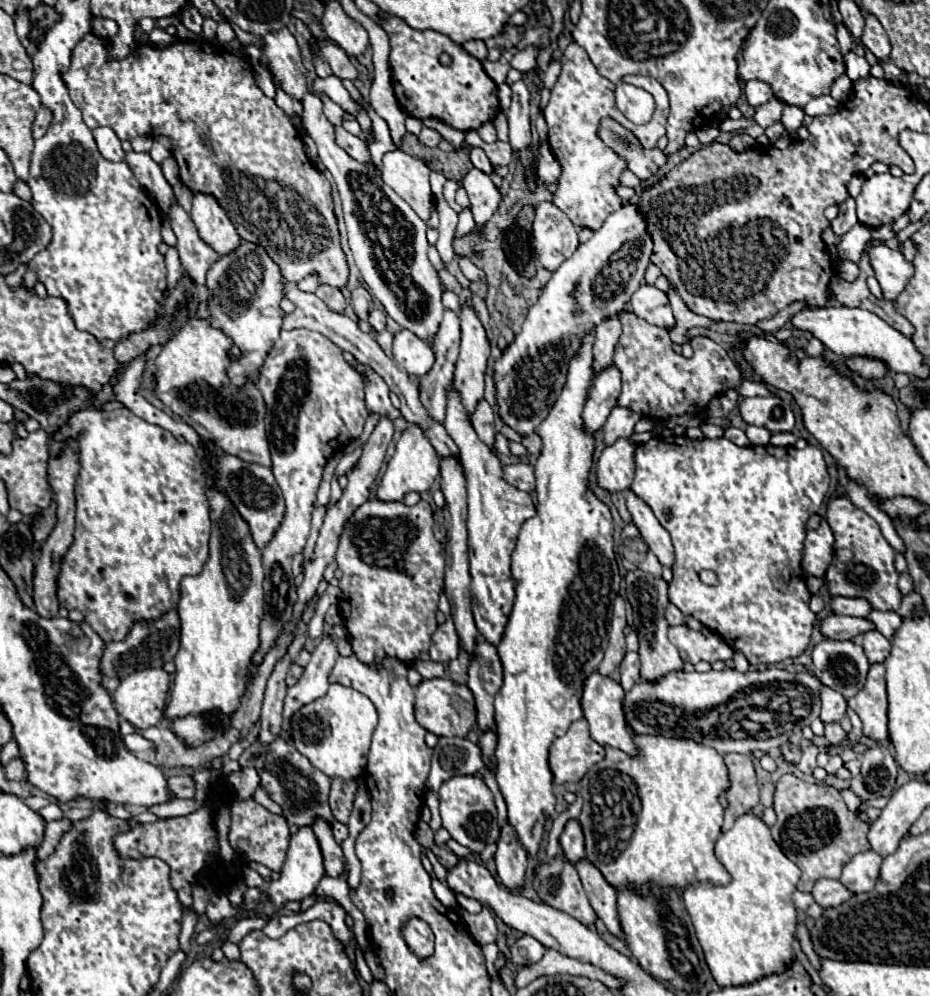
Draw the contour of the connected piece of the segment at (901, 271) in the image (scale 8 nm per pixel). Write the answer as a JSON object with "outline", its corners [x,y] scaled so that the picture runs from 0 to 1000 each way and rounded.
{"outline":[[[953,247],[938,249],[933,257],[940,277],[948,287],[948,295],[957,301],[963,301],[974,283],[981,279],[983,265],[976,263],[968,251],[957,251]]]}

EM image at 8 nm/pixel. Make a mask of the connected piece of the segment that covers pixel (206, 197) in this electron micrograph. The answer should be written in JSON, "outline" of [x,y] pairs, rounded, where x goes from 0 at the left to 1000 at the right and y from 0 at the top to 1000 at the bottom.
{"outline":[[[219,193],[209,195],[204,219],[213,227],[217,241],[226,245],[237,257],[245,255],[256,247],[256,243],[260,243],[243,211],[234,205],[234,201],[228,195]]]}

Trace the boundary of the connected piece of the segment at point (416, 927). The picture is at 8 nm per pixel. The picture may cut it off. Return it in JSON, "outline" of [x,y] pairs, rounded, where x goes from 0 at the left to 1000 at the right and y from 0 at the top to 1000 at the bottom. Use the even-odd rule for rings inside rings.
{"outline":[[[443,922],[434,934],[432,934],[439,950],[452,960],[458,962],[458,958],[467,956],[467,938],[462,938],[462,930],[454,926],[452,922]]]}

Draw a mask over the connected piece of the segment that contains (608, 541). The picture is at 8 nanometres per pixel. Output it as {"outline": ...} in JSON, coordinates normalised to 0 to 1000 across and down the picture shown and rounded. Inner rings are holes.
{"outline":[[[632,335],[626,343],[624,355],[613,363],[613,371],[611,371],[611,382],[609,388],[602,396],[602,400],[598,402],[596,410],[591,412],[591,416],[587,418],[587,422],[581,426],[581,430],[576,432],[585,444],[583,454],[574,466],[574,476],[576,476],[576,498],[578,498],[578,508],[576,508],[576,518],[566,522],[561,526],[561,532],[557,536],[557,544],[555,550],[551,554],[551,580],[555,584],[555,602],[553,602],[553,610],[544,629],[544,635],[540,639],[540,645],[535,649],[535,659],[538,665],[542,669],[542,687],[533,697],[531,703],[531,711],[533,711],[533,739],[535,739],[535,747],[531,753],[531,761],[533,761],[533,783],[538,789],[538,795],[542,799],[542,805],[546,809],[546,825],[555,835],[555,841],[559,845],[559,849],[566,853],[568,859],[576,859],[578,849],[583,845],[583,837],[585,837],[585,827],[587,821],[591,817],[596,817],[596,809],[598,809],[598,799],[596,799],[596,781],[594,781],[594,773],[589,769],[589,751],[594,747],[596,741],[609,737],[611,729],[617,723],[628,721],[626,709],[624,709],[624,701],[626,701],[626,693],[628,693],[628,685],[630,681],[643,671],[652,651],[654,651],[654,635],[656,635],[656,622],[658,622],[658,608],[660,608],[660,600],[665,596],[665,588],[667,588],[667,576],[665,576],[665,568],[662,568],[662,560],[660,560],[660,552],[658,552],[658,518],[656,512],[649,504],[645,504],[634,492],[632,492],[632,476],[634,476],[634,468],[637,468],[637,454],[639,454],[639,440],[634,436],[630,436],[628,428],[626,428],[626,408],[632,400],[632,390],[637,386],[637,345],[639,345],[639,337]]]}

